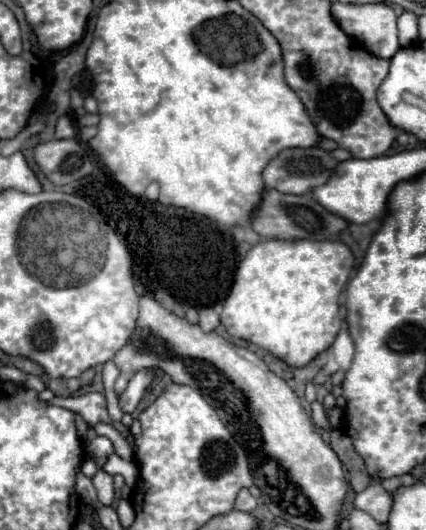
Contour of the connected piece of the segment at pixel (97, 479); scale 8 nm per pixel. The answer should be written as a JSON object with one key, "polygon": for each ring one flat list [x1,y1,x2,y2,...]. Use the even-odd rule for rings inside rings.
{"polygon":[[98,470,96,476,92,478,94,488,98,492,98,500,102,502,102,498,110,498,110,474,106,474,104,470]]}

